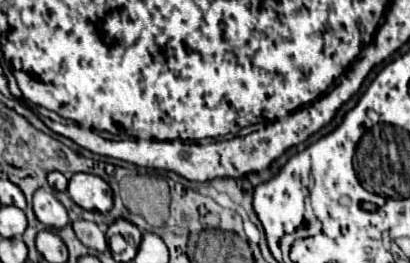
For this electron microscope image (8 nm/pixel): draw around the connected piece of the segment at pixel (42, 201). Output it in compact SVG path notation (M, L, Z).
M39 187L33 193L33 211L37 219L51 229L61 229L63 225L69 223L65 207L57 201L57 197L49 187Z

